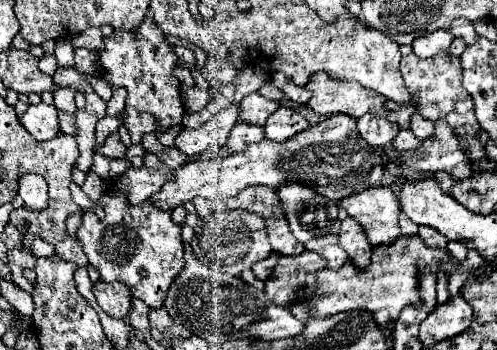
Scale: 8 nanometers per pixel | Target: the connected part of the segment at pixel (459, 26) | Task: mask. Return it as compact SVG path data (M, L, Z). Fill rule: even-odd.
M464 17L454 19L450 29L452 29L452 33L454 33L456 37L462 37L468 45L472 45L472 43L478 39L478 35L476 35L476 31L474 31L474 25L472 25L472 21L468 21L468 19L464 19Z

